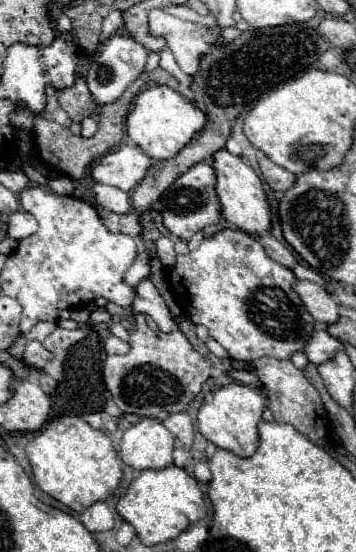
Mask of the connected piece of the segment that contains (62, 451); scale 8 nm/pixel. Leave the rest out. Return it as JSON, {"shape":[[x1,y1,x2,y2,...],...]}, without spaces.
{"shape":[[63,416,49,422,25,448,33,468,35,484,75,512,87,510,91,504,105,500,121,482,121,462,109,436,91,428,79,416]]}

